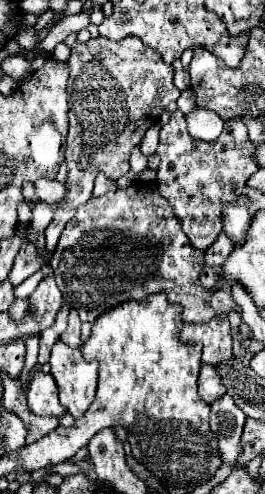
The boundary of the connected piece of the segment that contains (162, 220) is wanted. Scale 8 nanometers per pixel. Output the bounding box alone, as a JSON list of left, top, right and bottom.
[50,183,240,323]

